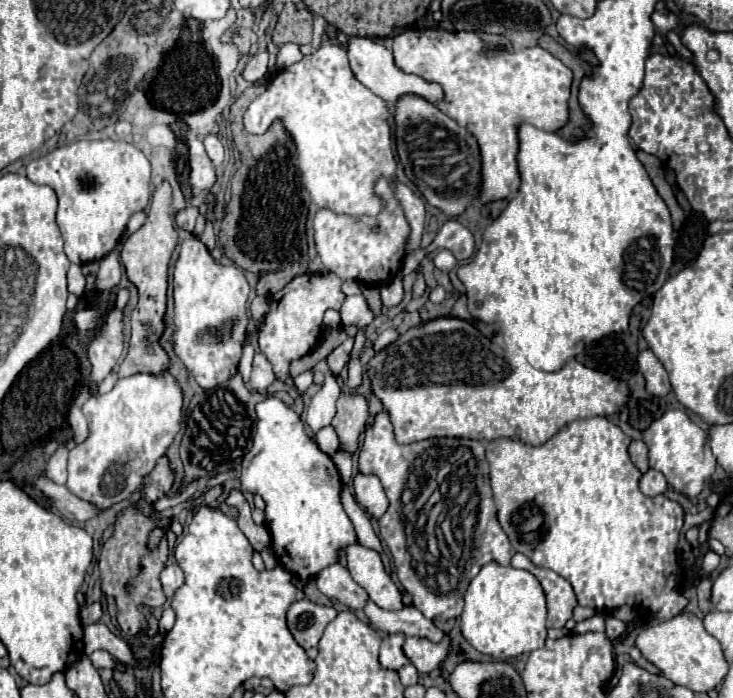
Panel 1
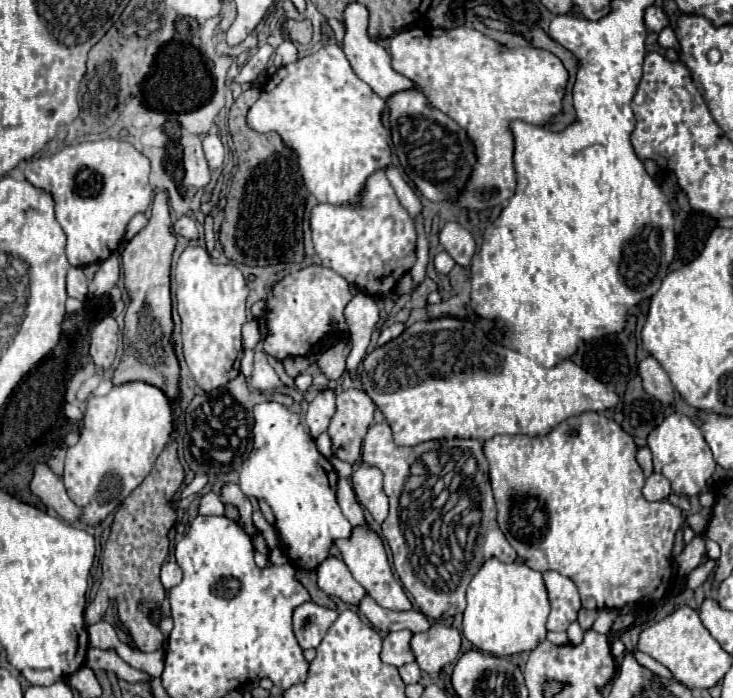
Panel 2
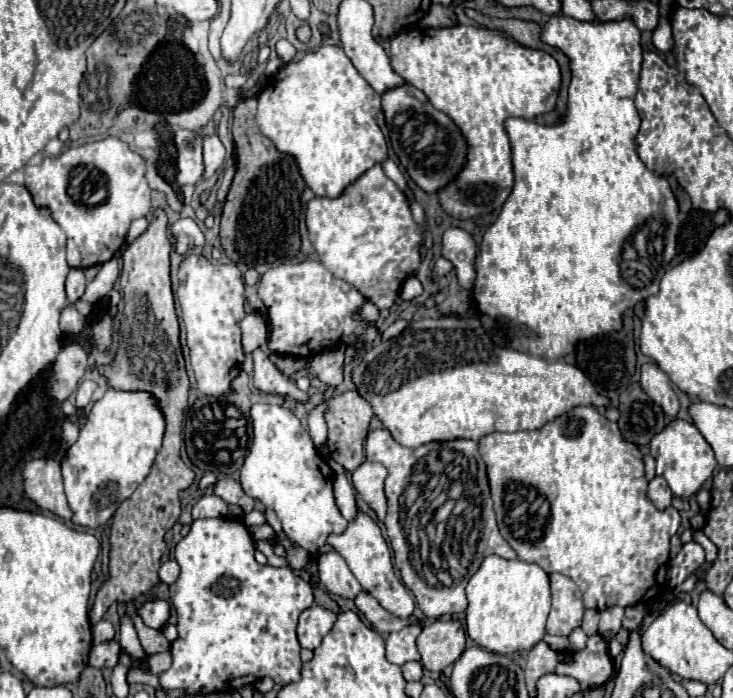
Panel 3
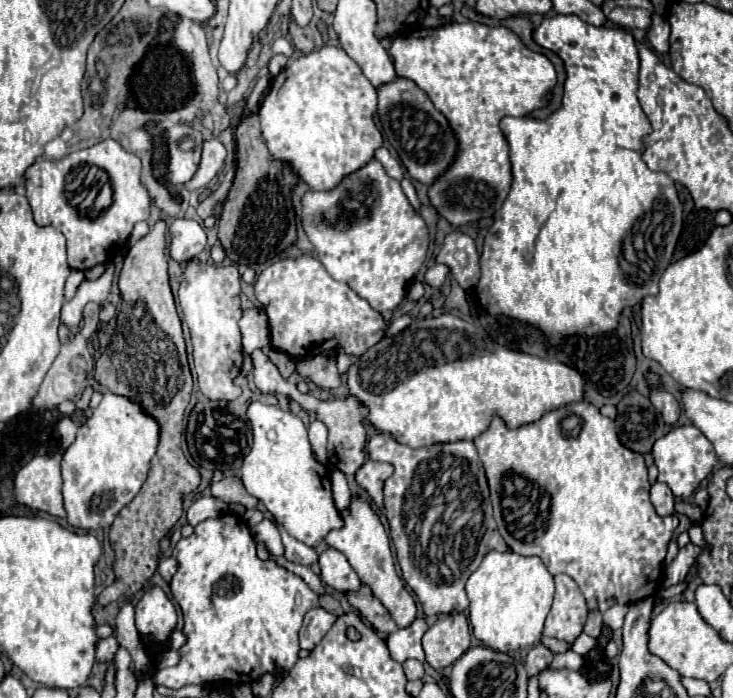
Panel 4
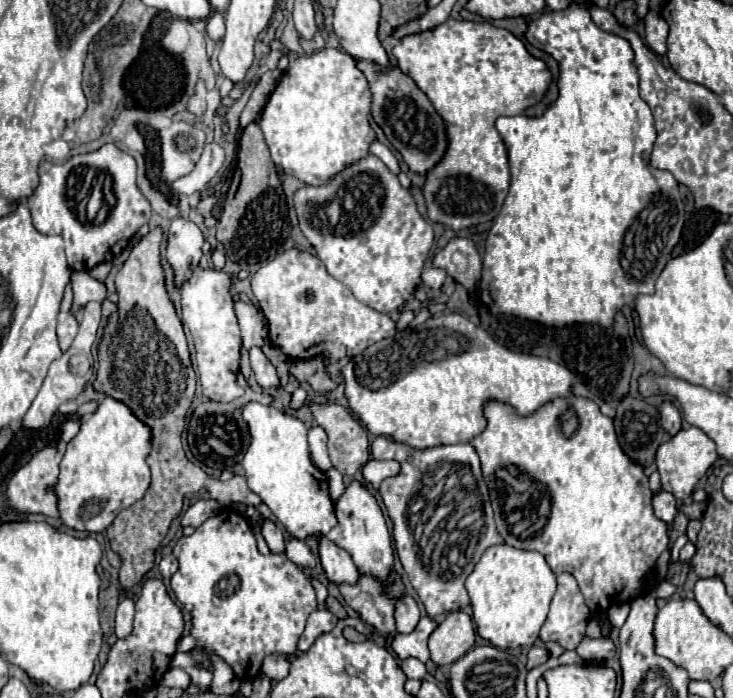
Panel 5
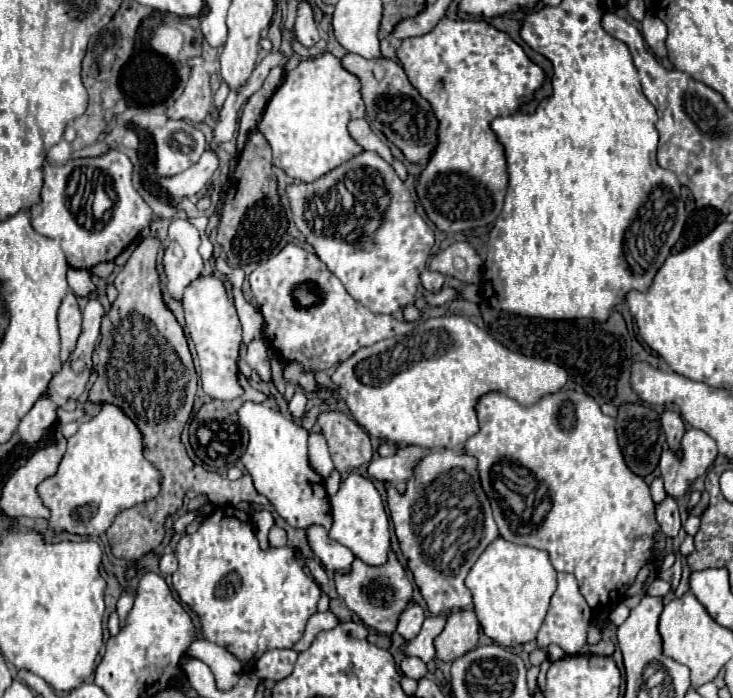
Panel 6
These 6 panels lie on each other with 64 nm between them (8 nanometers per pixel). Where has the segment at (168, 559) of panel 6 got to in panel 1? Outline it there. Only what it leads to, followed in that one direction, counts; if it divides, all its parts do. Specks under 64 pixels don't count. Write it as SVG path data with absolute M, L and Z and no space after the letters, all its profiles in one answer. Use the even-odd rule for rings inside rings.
M170 564L162 570L160 574L160 582L162 582L162 588L164 588L164 594L166 598L170 600L176 592L176 588L180 588L184 584L184 572L178 564Z

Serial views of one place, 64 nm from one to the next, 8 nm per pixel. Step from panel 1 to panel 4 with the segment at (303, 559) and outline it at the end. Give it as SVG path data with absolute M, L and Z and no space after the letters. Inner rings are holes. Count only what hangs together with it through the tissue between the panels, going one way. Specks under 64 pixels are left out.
M252 402L248 408L248 420L254 434L252 450L244 458L246 466L242 466L242 482L248 494L260 498L292 538L314 548L330 530L344 526L332 500L328 468L316 460L308 442L306 426L292 412Z

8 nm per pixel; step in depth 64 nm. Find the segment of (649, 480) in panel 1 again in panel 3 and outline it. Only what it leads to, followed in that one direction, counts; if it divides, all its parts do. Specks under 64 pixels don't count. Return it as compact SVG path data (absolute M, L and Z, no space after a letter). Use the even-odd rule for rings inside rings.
M654 476L648 484L648 500L652 500L652 504L656 508L666 508L670 506L672 500L672 490L668 488L668 482L662 476Z

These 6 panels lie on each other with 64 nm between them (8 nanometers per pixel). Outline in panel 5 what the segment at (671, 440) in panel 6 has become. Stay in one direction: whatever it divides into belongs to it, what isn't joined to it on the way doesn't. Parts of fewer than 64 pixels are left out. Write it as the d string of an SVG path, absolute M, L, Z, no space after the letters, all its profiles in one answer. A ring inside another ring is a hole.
M664 400L660 406L658 406L658 412L662 416L662 426L666 432L670 434L676 434L680 430L680 424L682 424L682 416L678 412L678 408L674 406L674 402L670 400Z

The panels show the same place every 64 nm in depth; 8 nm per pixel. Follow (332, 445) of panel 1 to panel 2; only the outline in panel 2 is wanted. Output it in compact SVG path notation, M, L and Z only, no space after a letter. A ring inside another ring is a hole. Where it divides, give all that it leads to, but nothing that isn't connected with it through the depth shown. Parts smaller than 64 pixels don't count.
M322 432L318 438L316 438L316 446L318 446L318 450L326 456L326 458L332 458L332 438L328 436L328 432Z

